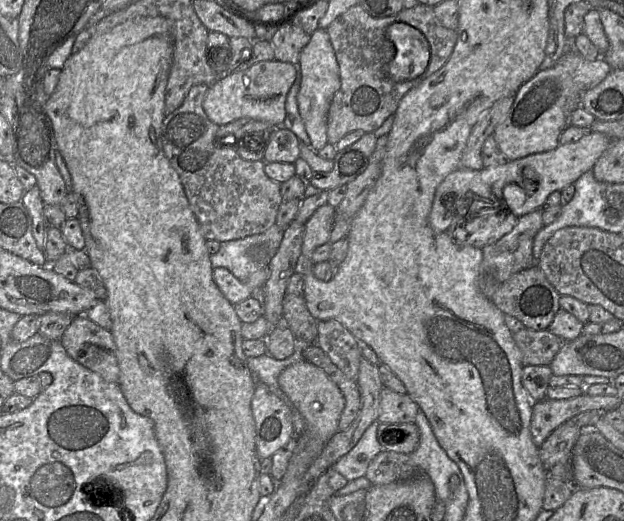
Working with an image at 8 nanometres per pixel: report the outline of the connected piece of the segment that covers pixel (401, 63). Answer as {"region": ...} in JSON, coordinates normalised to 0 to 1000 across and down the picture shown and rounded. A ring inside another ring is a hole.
{"region":[[[633,44],[620,54],[619,71],[633,92],[631,107],[617,129],[622,148],[635,157],[671,148],[684,131],[691,104],[689,86],[681,69],[671,58],[652,46]]]}

